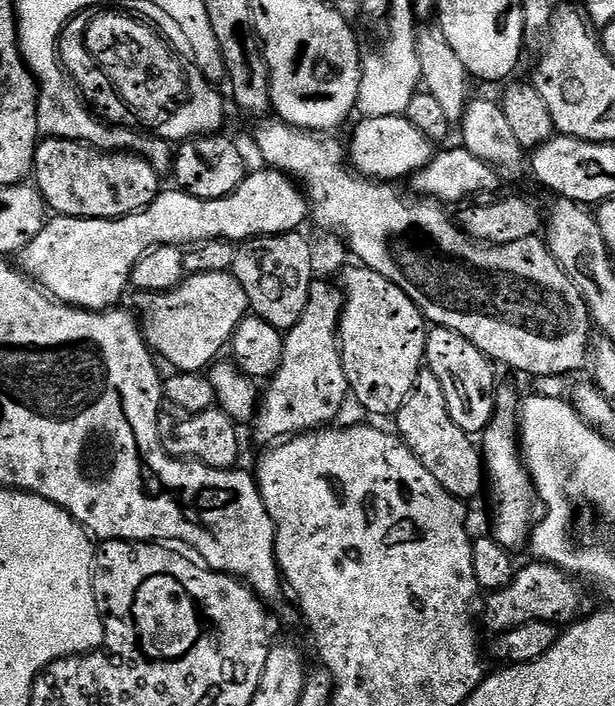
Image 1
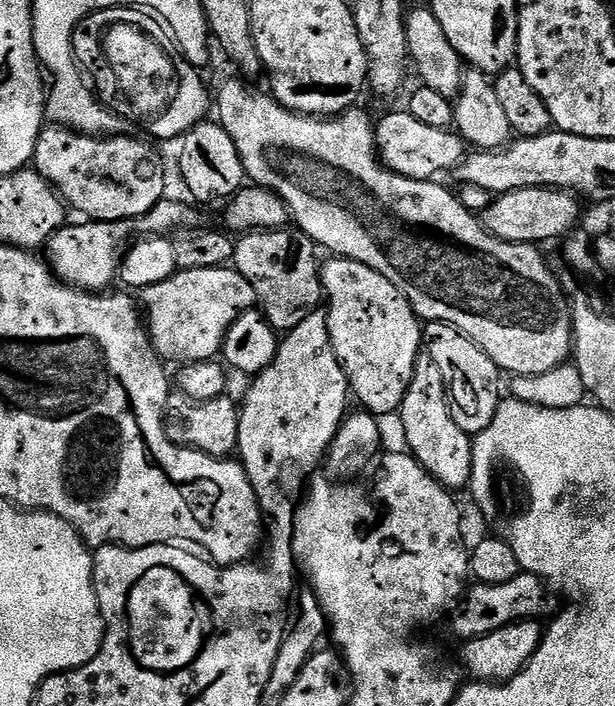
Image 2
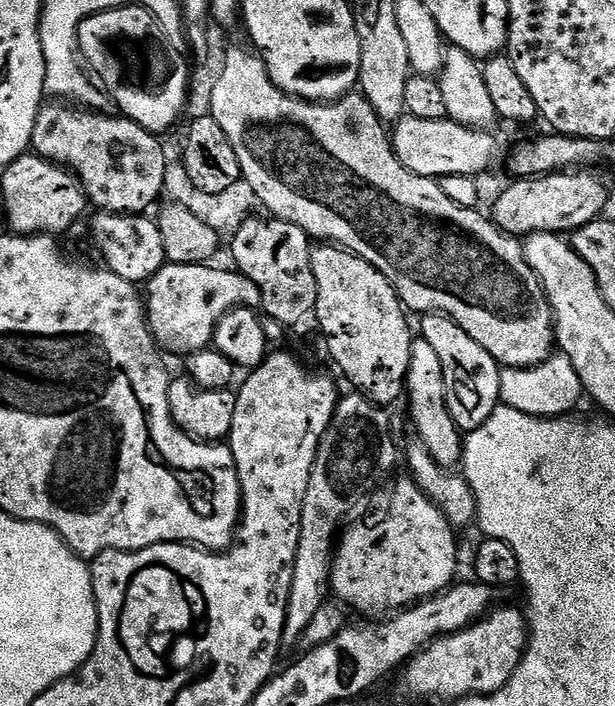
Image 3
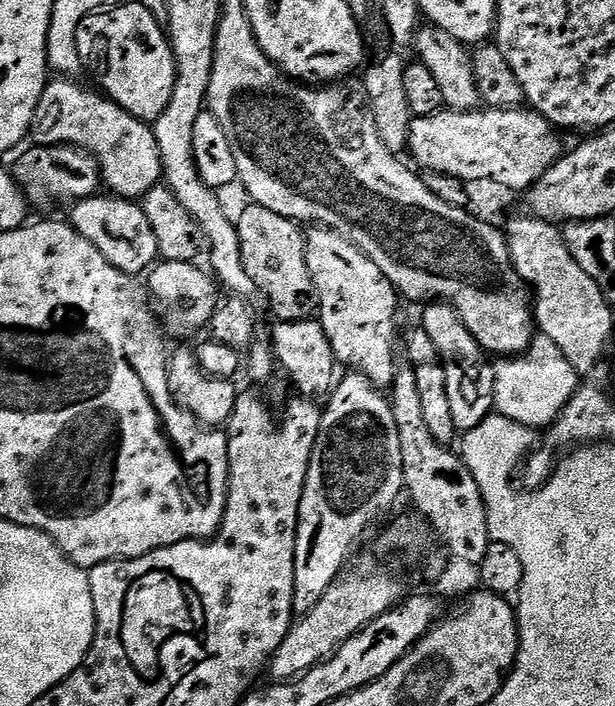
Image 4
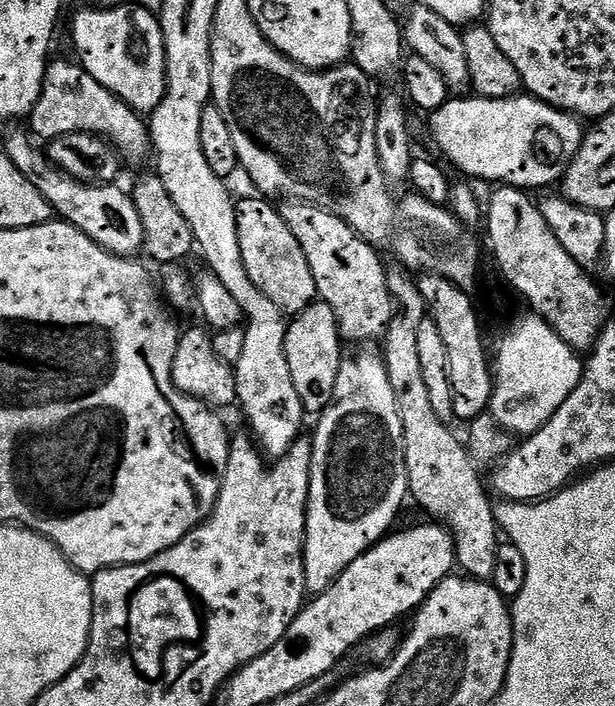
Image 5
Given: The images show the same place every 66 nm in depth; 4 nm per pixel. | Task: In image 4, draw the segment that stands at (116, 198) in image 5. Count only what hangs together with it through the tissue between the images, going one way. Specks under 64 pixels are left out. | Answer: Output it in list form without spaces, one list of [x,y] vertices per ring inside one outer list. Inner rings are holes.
[[[97,194],[87,200],[78,200],[71,205],[72,229],[82,234],[86,242],[98,246],[98,254],[118,270],[128,272],[134,277],[147,273],[157,263],[160,251],[158,240],[146,222],[146,214],[139,203],[121,200],[111,194]]]

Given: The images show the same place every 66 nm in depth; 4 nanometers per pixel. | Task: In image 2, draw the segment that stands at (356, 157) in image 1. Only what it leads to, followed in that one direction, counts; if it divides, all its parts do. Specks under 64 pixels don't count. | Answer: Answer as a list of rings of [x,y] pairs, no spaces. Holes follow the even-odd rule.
[[[407,110],[392,112],[375,125],[376,151],[385,168],[415,180],[439,177],[439,172],[455,169],[466,155],[466,145],[455,131],[447,128],[425,126]]]

